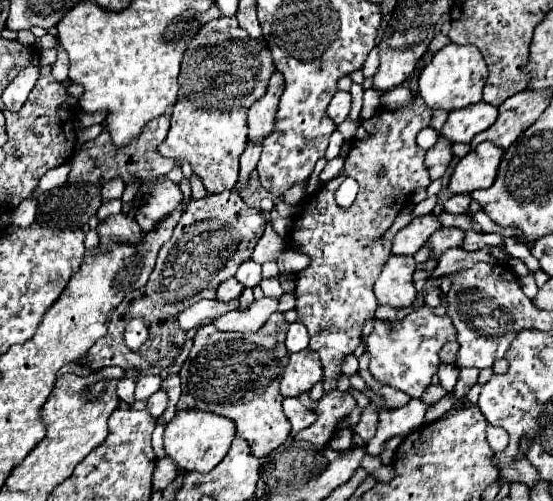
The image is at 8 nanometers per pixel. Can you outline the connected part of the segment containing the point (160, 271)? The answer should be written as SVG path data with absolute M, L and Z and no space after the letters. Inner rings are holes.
M225 190L221 194L209 194L201 200L189 200L173 230L173 236L169 238L169 242L165 242L161 246L161 250L157 254L157 264L147 280L147 284L139 290L129 292L129 296L125 296L125 300L117 306L117 310L111 316L109 334L105 334L101 340L97 340L97 344L93 344L93 348L89 350L89 368L99 370L103 366L120 366L123 369L135 368L140 374L159 374L163 368L171 366L185 342L185 332L179 330L179 326L175 322L177 312L185 310L187 306L195 304L201 298L215 298L215 288L221 282L225 282L227 278L231 278L243 260L251 258L251 252L265 230L265 222L267 220L263 218L263 214L257 208L249 206L235 190ZM141 316L151 322L149 338L137 352L133 352L125 346L123 332L131 318L141 318Z

